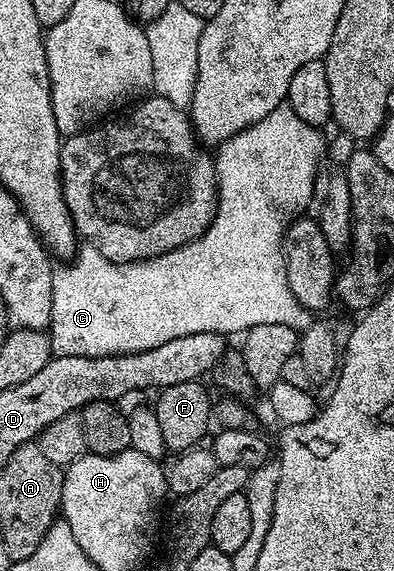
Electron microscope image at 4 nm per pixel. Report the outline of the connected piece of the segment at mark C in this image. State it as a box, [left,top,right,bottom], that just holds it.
[49,106,325,356]

